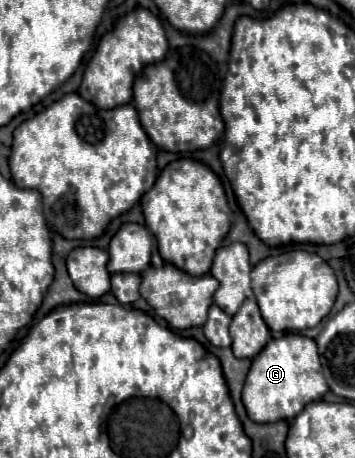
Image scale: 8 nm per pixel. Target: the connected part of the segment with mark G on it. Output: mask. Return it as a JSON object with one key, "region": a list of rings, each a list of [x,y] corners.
{"region":[[[284,334],[282,338],[272,340],[252,360],[252,368],[242,390],[242,402],[248,416],[260,424],[270,424],[276,420],[292,422],[306,404],[322,400],[326,392],[328,384],[322,374],[316,342],[300,334]]]}

